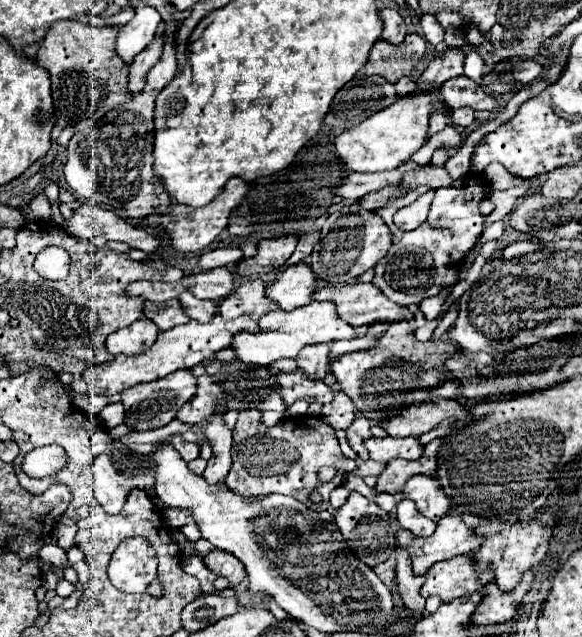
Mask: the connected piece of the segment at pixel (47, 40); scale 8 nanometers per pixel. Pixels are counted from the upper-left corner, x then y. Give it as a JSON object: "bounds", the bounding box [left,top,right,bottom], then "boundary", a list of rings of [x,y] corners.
{"bounds":[35,20,131,126],"boundary":[[[61,20],[49,26],[45,38],[39,42],[39,52],[35,62],[45,68],[51,76],[51,94],[53,94],[53,108],[57,116],[59,126],[75,126],[81,120],[101,120],[109,110],[125,104],[131,100],[127,94],[127,74],[129,74],[129,64],[125,64],[115,52],[115,38],[117,38],[117,28],[93,28],[85,22],[75,22],[75,20]]]}

